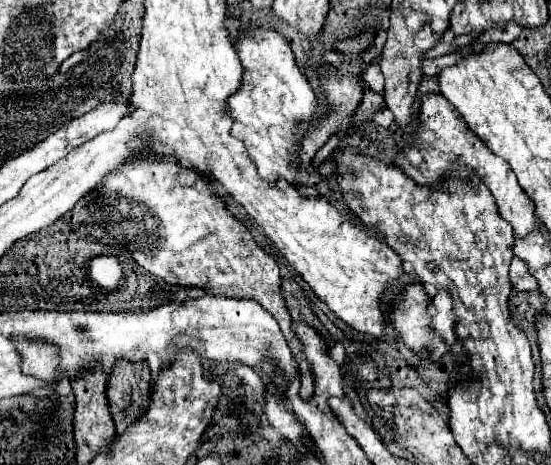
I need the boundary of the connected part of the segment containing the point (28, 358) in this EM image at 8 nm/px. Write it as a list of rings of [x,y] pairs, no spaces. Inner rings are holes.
[[[16,338],[18,344],[18,352],[22,354],[22,370],[32,376],[44,378],[54,382],[54,370],[58,364],[58,348],[54,344],[48,342],[32,342],[32,340],[24,340],[24,338]]]

